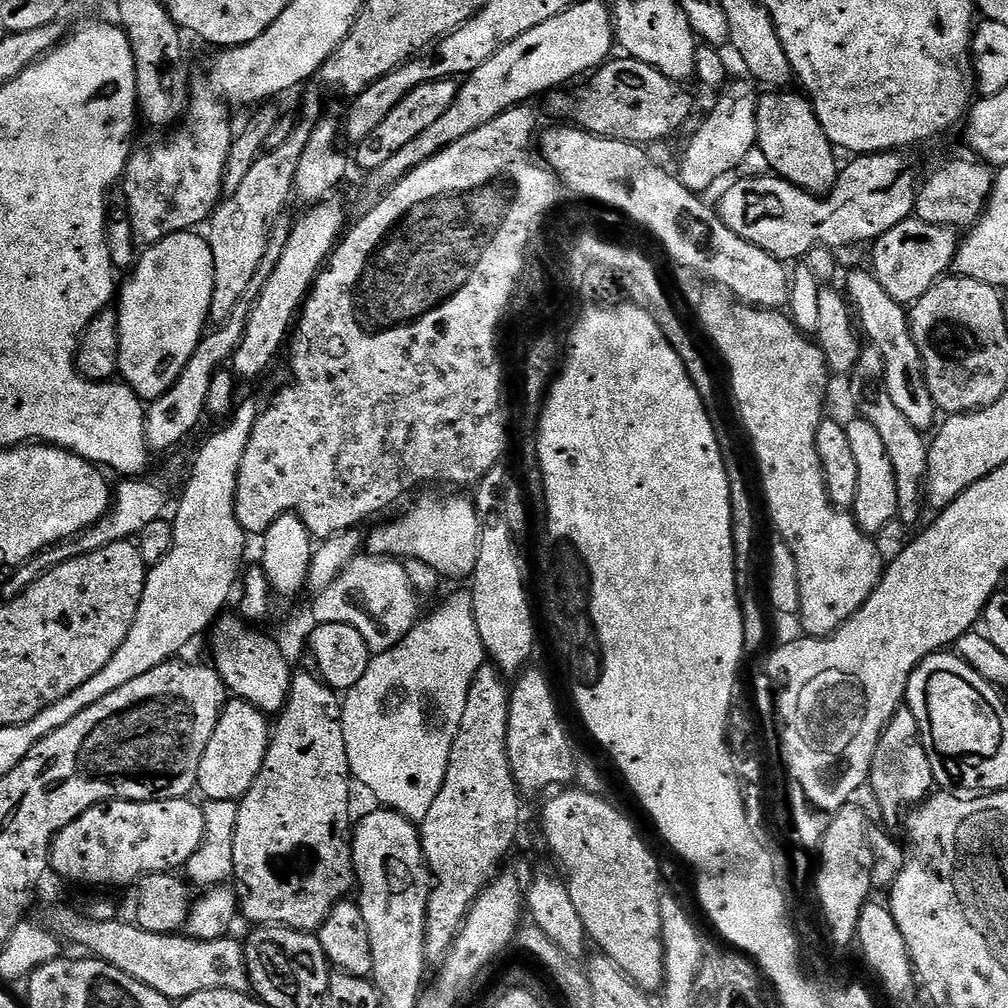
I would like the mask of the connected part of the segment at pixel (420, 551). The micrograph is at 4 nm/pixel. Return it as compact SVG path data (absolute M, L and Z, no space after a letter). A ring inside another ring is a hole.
M464 494L448 496L421 508L412 508L405 516L384 524L366 536L366 552L379 558L417 560L433 569L437 577L449 576L452 580L467 581L478 562L480 545L480 516L476 505Z

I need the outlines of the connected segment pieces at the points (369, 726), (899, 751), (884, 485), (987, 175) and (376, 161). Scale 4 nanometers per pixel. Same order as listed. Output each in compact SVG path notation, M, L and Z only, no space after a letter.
M468 590L454 593L441 608L436 609L425 620L423 617L404 635L402 642L398 642L398 646L394 646L385 652L377 652L369 659L366 666L366 674L362 674L362 679L358 681L358 686L354 686L343 697L342 738L346 738L346 758L348 759L348 771L351 779L359 787L361 784L377 800L375 802L377 805L394 811L413 822L419 822L426 818L426 813L430 811L430 805L434 803L434 798L438 798L438 790L442 790L442 782L446 778L446 770L450 762L450 750L452 749L454 738L458 734L458 726L462 722L462 714L466 711L466 698L470 694L470 686L474 682L474 674L478 674L478 670L485 662L484 643L478 634L478 622L474 618L472 593Z
M902 706L892 715L880 736L878 750L874 750L871 788L888 820L896 820L900 815L901 819L913 806L923 804L933 791L934 781L930 770L930 758L926 758L926 746L918 730L918 718L914 718L914 710L906 706Z
M863 418L847 421L846 427L850 434L850 446L854 449L854 458L858 465L858 498L851 506L851 515L856 517L856 525L869 534L877 534L891 520L897 519L898 482L894 482L894 466L890 466L890 454L886 454L886 445L882 442L878 430L870 426Z
M948 160L925 184L923 181L918 188L915 215L926 223L951 225L956 230L971 229L984 215L994 183L993 169L972 160Z
M455 79L432 80L428 84L418 86L410 94L406 94L406 98L402 98L402 102L398 102L398 106L394 106L394 110L390 110L389 116L378 125L378 130L374 130L374 134L370 134L370 138L355 145L355 167L357 164L358 167L364 168L365 173L369 173L378 166L382 166L382 162L387 162L395 152L402 150L402 146L406 146L411 140L418 138L418 134L422 134L422 130L429 128L437 118L442 118L442 114L446 114L446 110L450 110L450 106L454 106L457 91L458 84Z

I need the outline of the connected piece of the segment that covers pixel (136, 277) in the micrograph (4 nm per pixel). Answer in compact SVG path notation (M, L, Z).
M199 231L175 232L157 244L147 245L139 253L128 277L125 284L123 281L119 285L118 303L114 308L120 335L119 375L136 396L151 402L162 398L162 394L178 382L182 370L186 370L186 362L190 362L194 350L205 339L204 324L209 323L210 298L214 294L214 254Z

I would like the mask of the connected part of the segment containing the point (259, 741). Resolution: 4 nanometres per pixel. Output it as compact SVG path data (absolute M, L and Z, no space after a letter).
M229 699L218 718L218 726L214 726L214 734L210 734L210 742L206 742L206 754L202 754L202 762L198 766L196 782L199 791L204 791L209 801L239 801L250 786L254 786L258 770L262 770L269 739L269 717L250 702Z

